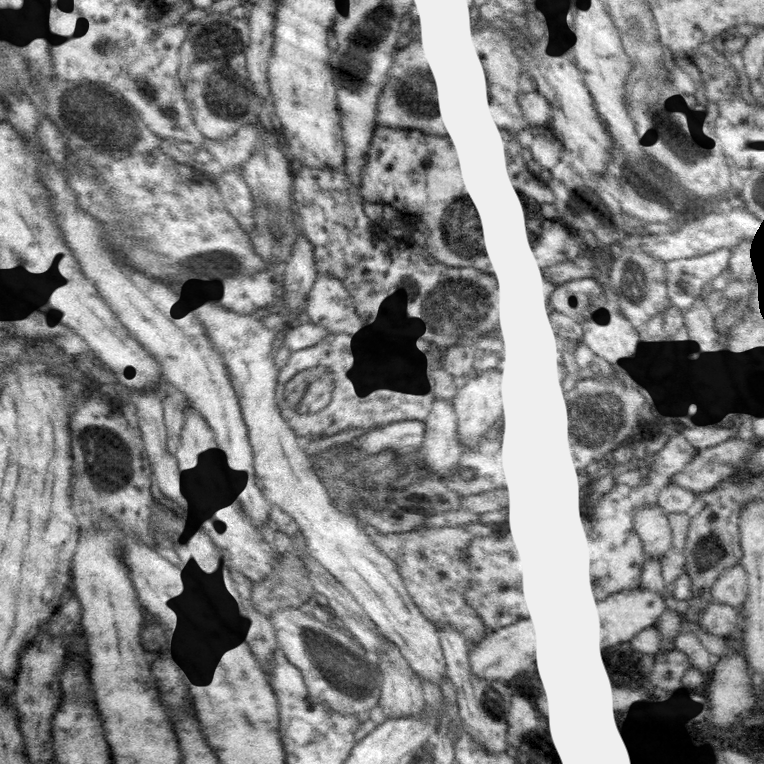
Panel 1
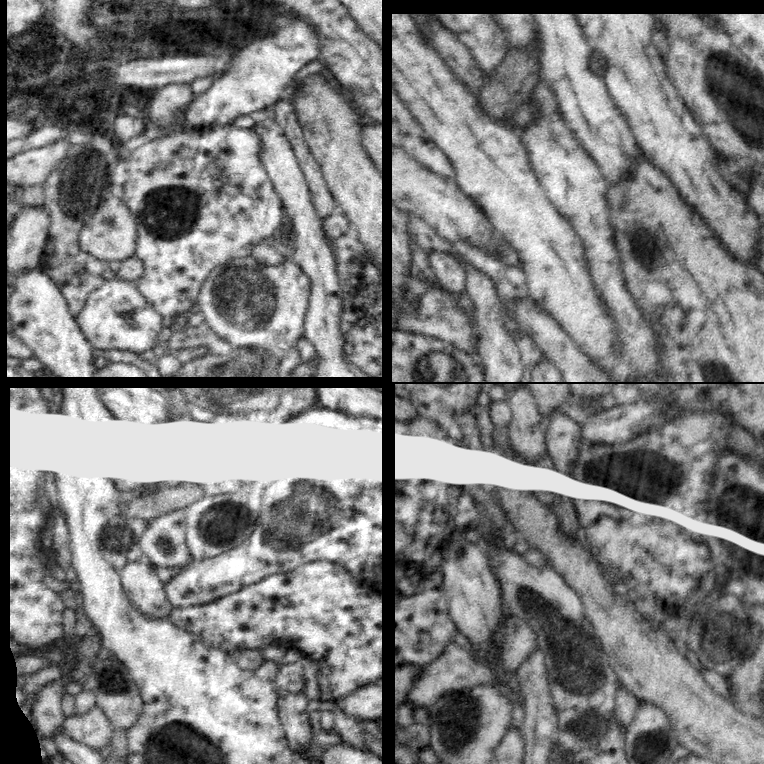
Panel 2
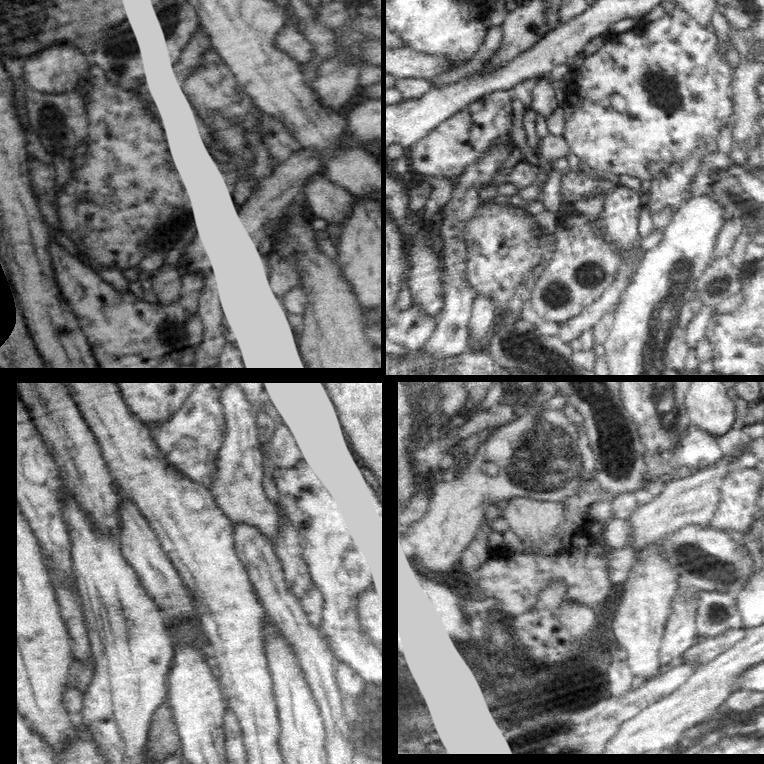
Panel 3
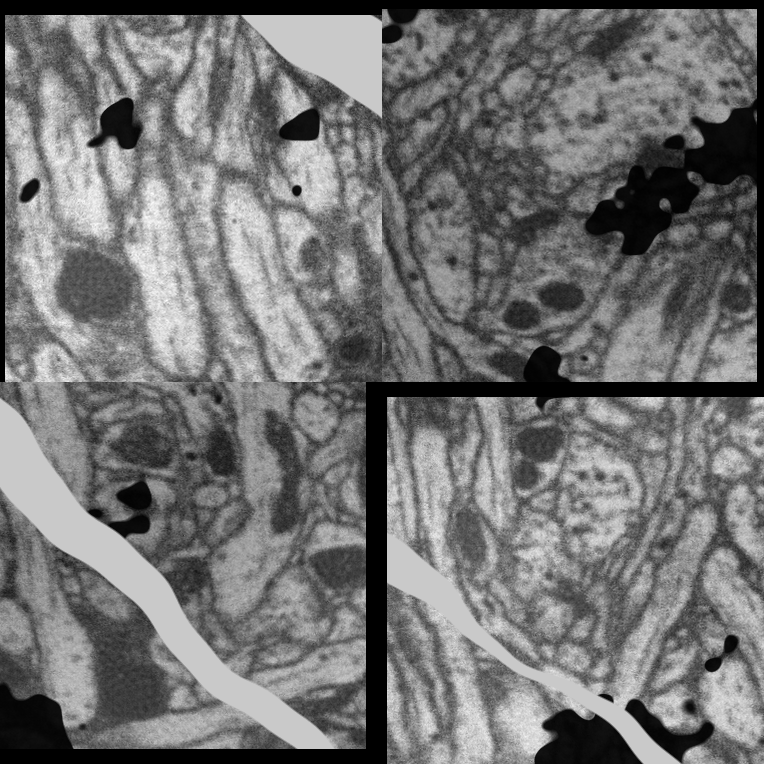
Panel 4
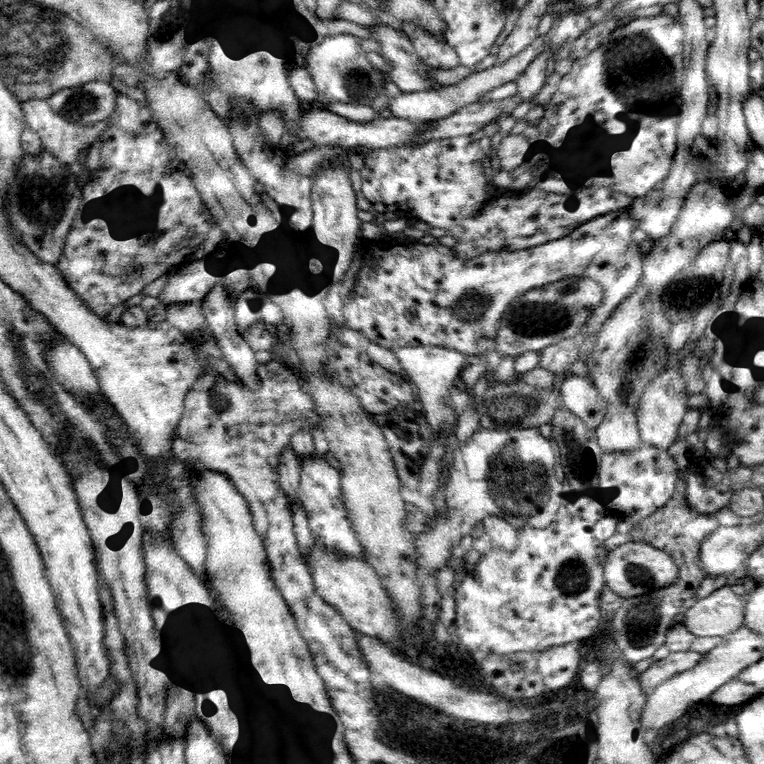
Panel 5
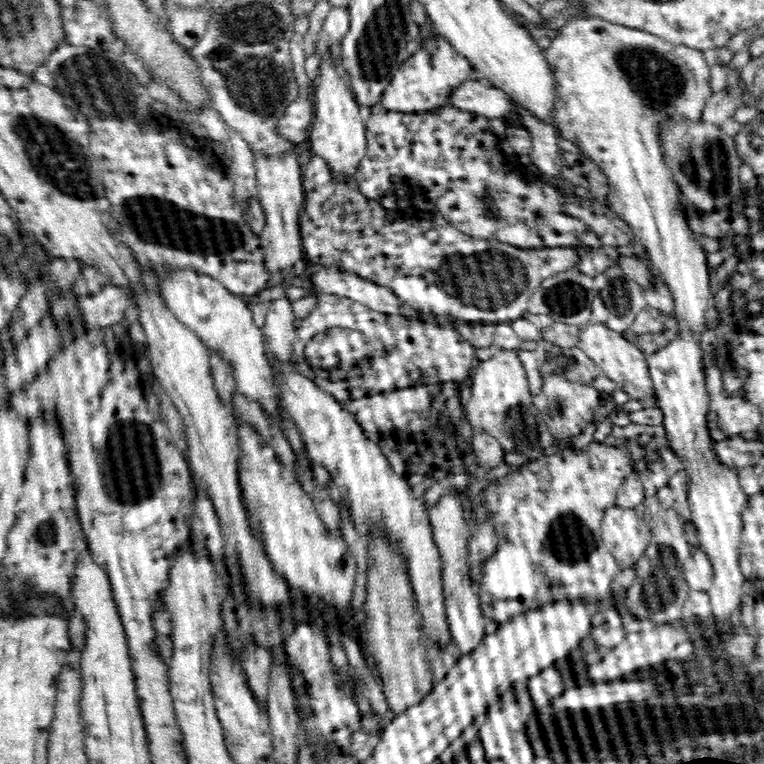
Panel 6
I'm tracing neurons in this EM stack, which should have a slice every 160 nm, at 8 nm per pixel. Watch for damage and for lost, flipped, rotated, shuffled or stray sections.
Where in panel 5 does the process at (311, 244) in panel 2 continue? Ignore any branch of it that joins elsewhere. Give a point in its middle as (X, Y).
(429, 370)

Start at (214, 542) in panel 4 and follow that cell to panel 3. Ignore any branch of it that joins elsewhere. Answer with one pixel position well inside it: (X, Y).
(695, 501)

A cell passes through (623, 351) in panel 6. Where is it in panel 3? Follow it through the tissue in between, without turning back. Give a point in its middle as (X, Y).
(709, 408)

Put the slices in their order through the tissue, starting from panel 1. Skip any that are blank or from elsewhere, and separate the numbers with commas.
1, 6, 2, 5, 3, 4

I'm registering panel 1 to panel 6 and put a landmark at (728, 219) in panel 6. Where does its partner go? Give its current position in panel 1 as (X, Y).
(732, 212)

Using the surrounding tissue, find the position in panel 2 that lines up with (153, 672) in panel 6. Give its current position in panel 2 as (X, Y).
(576, 51)

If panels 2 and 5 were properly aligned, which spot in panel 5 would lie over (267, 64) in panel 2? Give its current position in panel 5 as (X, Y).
(452, 712)

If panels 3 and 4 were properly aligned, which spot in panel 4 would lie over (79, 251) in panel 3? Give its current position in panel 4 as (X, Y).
(480, 655)

